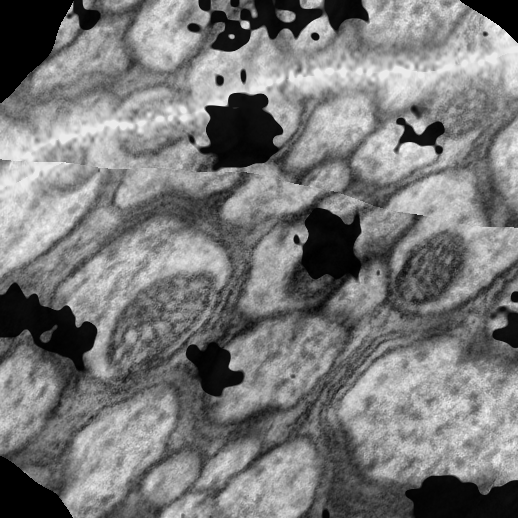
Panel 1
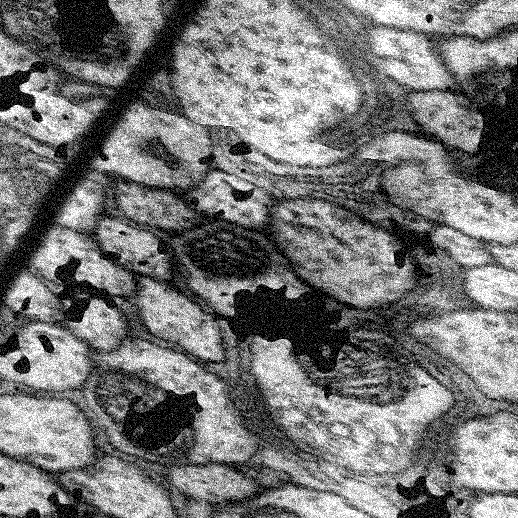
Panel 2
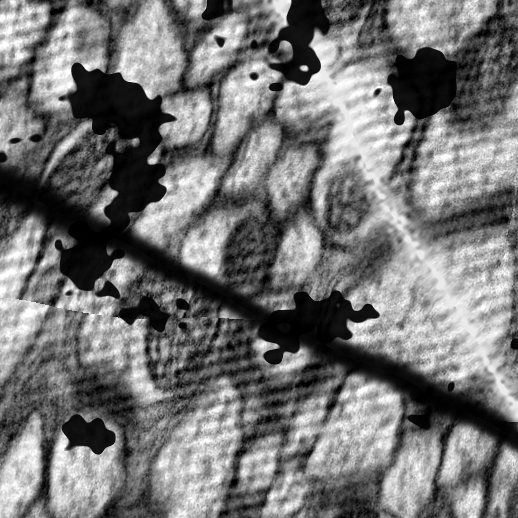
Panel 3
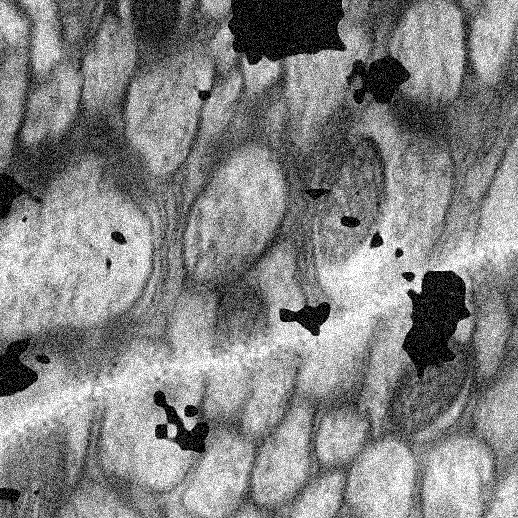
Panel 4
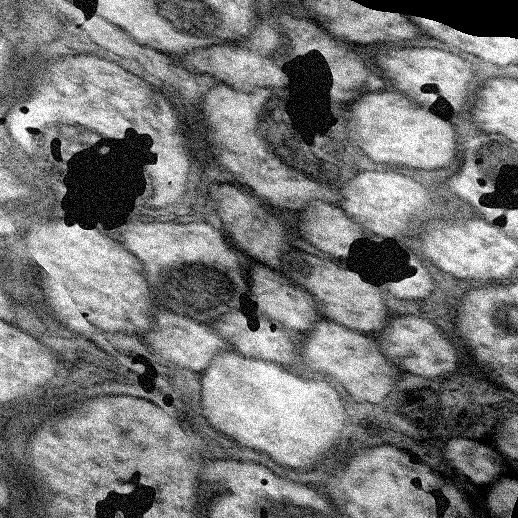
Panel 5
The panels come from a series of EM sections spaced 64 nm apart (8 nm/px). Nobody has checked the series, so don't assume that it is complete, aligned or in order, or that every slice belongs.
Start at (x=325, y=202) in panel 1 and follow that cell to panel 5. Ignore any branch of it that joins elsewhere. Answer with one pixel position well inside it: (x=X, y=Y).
(x=283, y=302)

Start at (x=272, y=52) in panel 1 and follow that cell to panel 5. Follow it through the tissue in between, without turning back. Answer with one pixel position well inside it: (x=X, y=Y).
(x=382, y=203)

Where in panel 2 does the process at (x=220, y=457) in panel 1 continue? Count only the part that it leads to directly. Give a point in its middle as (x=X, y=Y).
(x=469, y=254)

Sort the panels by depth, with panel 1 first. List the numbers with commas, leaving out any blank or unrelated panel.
1, 3, 4, 2, 5

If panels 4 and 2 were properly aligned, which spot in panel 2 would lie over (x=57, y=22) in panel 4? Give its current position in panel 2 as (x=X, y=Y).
(x=488, y=69)

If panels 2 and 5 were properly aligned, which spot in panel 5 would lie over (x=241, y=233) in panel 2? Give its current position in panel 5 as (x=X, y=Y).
(x=186, y=307)

